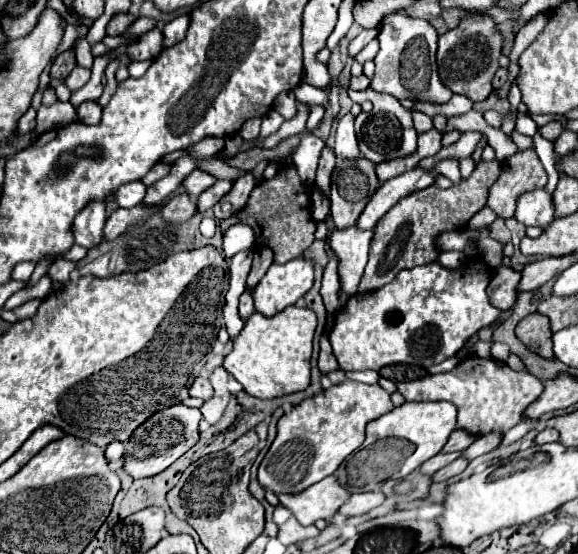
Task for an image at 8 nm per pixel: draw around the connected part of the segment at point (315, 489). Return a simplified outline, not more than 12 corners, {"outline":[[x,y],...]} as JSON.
{"outline":[[327,476],[279,500],[303,526],[331,522],[349,490]]}

